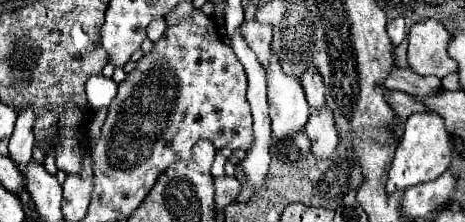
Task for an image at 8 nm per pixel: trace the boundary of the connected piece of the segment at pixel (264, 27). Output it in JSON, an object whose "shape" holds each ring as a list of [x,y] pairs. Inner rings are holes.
{"shape":[[[255,18],[245,20],[241,24],[241,36],[249,44],[249,48],[257,54],[261,66],[267,66],[269,56],[271,56],[269,54],[269,44],[271,44],[271,38],[273,38],[271,36],[271,30],[273,30],[271,24],[261,24]]]}

